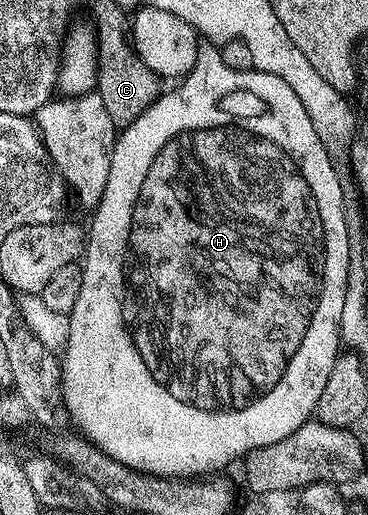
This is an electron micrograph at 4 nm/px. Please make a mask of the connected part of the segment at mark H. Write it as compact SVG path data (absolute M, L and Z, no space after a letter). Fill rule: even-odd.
M205 42L197 49L197 61L187 75L180 81L178 88L162 91L158 100L153 103L147 111L139 114L139 118L135 118L135 122L124 125L120 129L117 142L113 146L113 157L111 158L111 170L107 174L107 186L103 190L103 198L97 203L95 211L92 213L93 225L87 228L87 243L85 246L85 254L83 257L83 286L79 290L79 302L75 302L75 306L68 314L69 318L69 341L63 353L61 360L61 379L65 386L65 405L69 410L69 414L74 425L78 424L80 431L84 433L90 444L94 444L101 451L105 452L111 458L115 458L119 462L123 462L123 466L133 468L136 472L149 472L153 476L167 476L170 478L201 478L204 472L217 472L220 468L228 466L232 460L240 461L248 452L255 450L259 446L271 446L271 442L279 442L283 438L287 438L287 434L291 434L295 430L299 430L299 426L303 426L311 419L317 411L317 403L323 394L323 386L327 386L327 378L331 374L331 366L335 366L339 349L342 347L341 338L341 315L343 314L343 298L347 294L347 274L349 273L349 227L345 221L345 195L341 189L342 177L337 176L337 172L333 169L333 160L329 157L329 152L325 149L322 133L317 131L317 127L310 120L307 110L303 106L303 102L295 94L295 90L291 90L291 86L287 86L287 82L283 82L283 78L279 78L270 72L259 72L256 70L231 70L231 66L227 66L227 62L223 62L221 50L218 45L212 42ZM213 126L227 126L227 130L213 130ZM193 130L207 132L207 134L199 134L195 140L195 146L199 150L199 154L205 156L205 160L209 160L211 168L187 168L185 174L181 174L181 170L175 172L175 168L165 168L163 170L163 162L161 162L161 150L163 150L163 142L173 134L179 132L181 134L189 134ZM285 148L301 148L301 168L295 161L289 157L289 152Z

